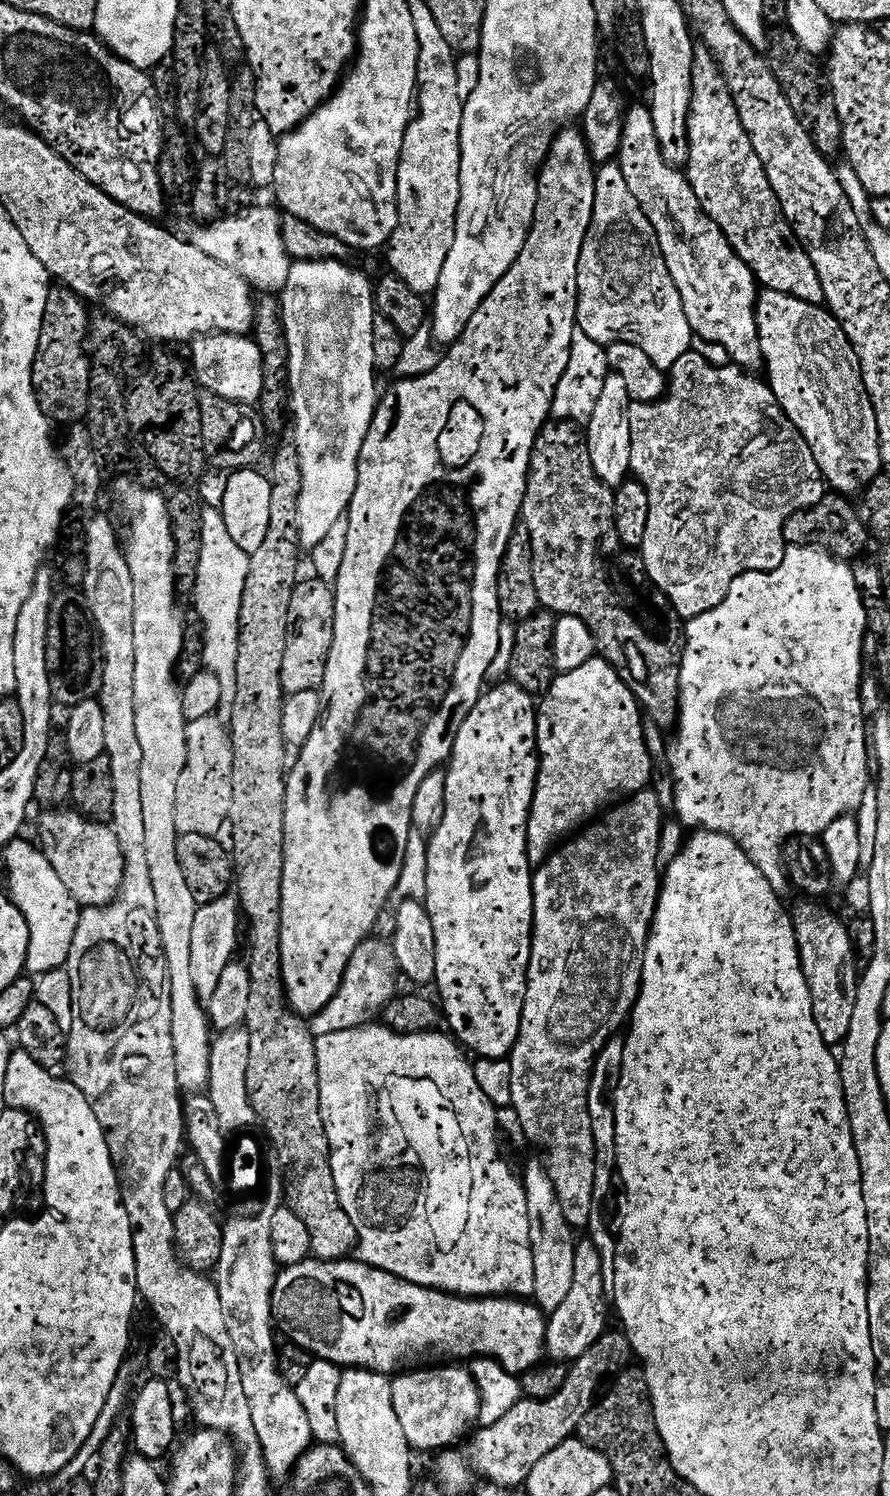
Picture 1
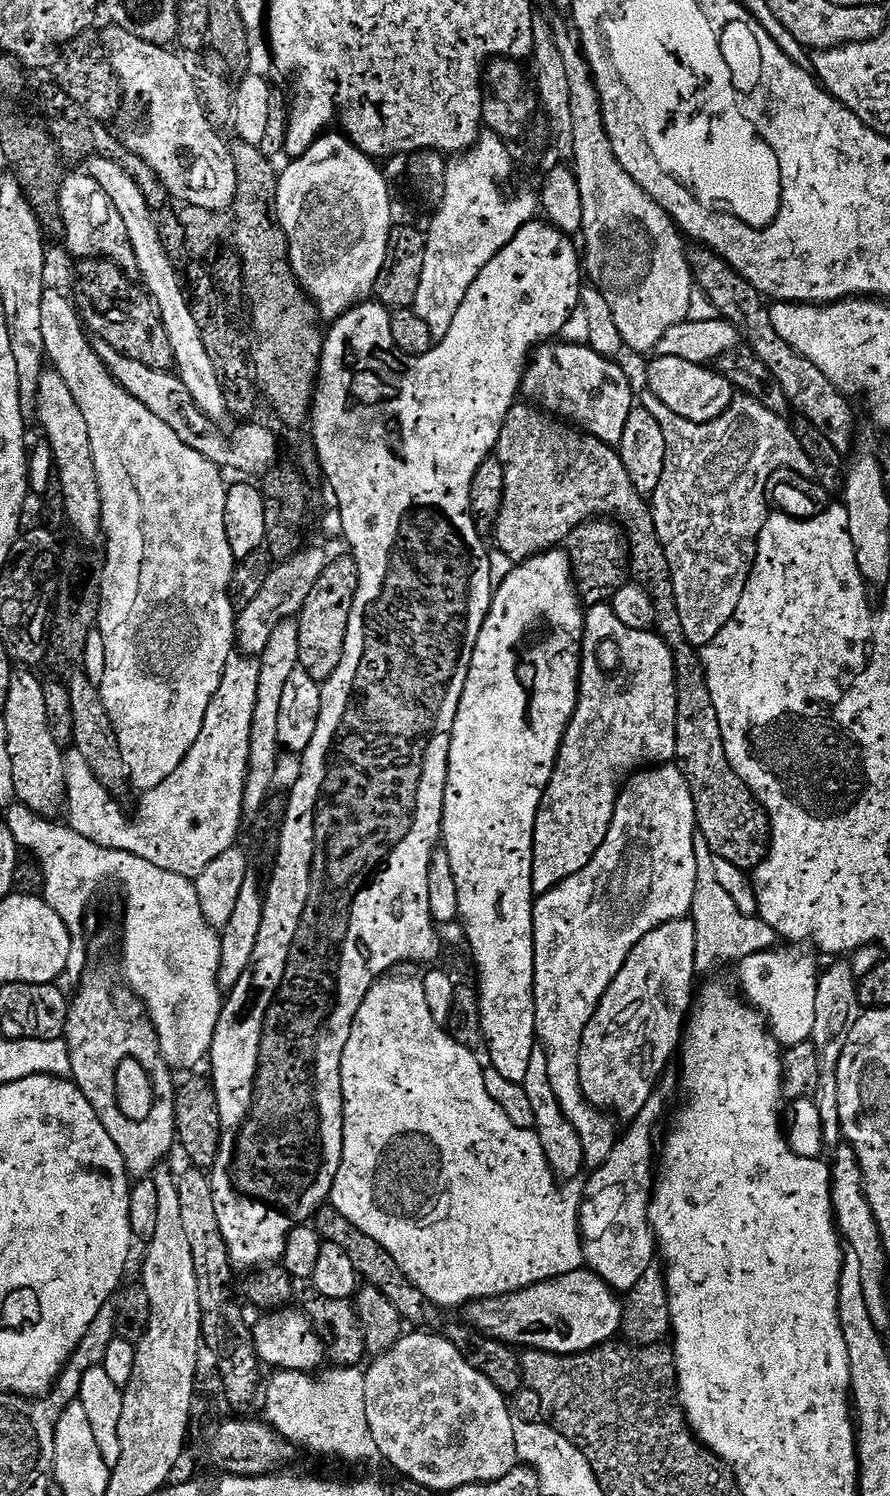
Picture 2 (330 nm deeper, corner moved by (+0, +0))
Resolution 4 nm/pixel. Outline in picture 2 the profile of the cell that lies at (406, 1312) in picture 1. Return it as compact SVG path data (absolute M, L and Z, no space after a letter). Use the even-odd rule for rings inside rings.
M581 1270L531 1284L508 1296L474 1300L463 1309L462 1316L479 1333L503 1344L572 1356L609 1343L615 1337L612 1335L620 1332L624 1306L621 1297L598 1273Z

